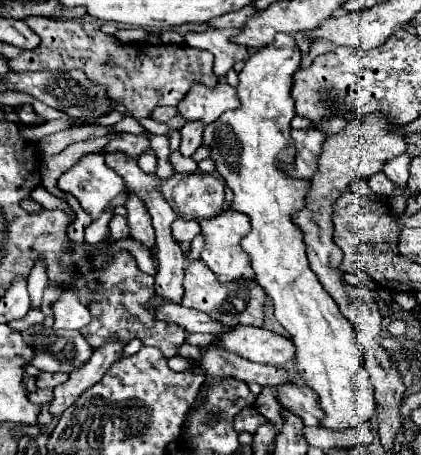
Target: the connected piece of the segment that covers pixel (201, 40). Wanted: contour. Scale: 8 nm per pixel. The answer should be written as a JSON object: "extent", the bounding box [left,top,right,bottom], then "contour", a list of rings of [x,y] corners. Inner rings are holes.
{"extent":[184,28,248,76],"contour":[[[208,28],[204,32],[188,32],[184,42],[186,46],[212,52],[216,58],[214,74],[224,76],[238,60],[248,58],[248,48],[232,42],[236,34],[240,34],[240,28]]]}

